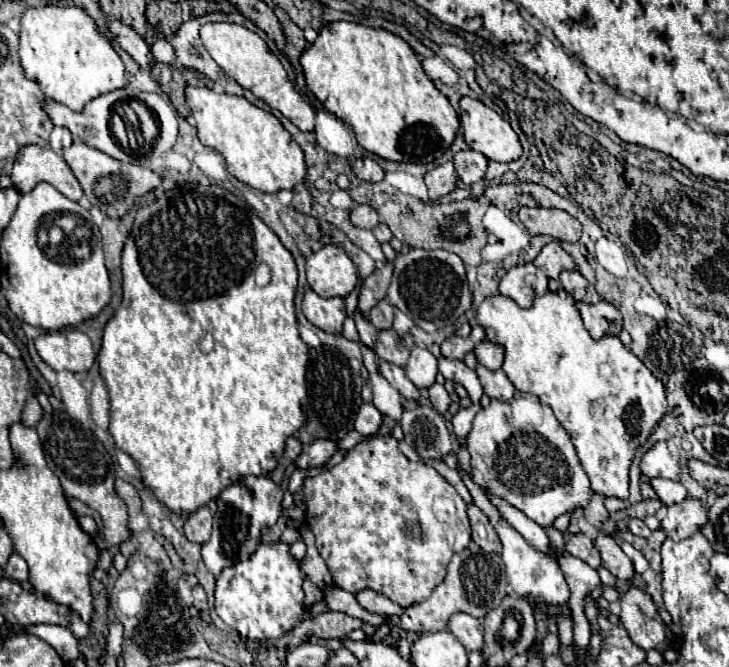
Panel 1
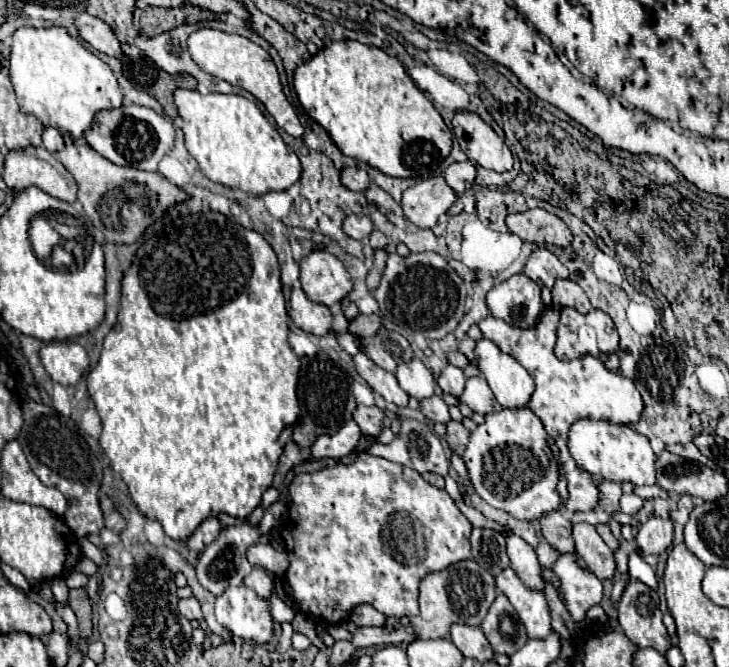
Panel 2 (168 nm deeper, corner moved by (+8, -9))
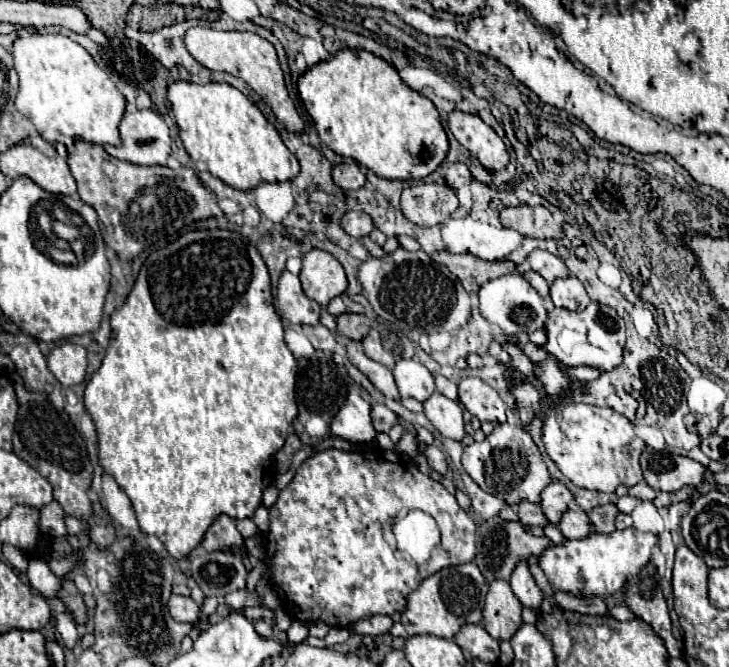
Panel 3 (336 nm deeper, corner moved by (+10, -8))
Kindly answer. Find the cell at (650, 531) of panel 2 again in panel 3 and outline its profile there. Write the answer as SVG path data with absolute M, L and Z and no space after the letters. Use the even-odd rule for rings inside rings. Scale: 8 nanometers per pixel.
M634 527L612 531L612 533L590 533L584 539L564 539L564 543L550 543L538 557L538 567L548 577L548 583L556 591L592 597L610 597L624 589L628 577L640 573L640 569L650 561L652 547L658 537L652 533L640 533Z

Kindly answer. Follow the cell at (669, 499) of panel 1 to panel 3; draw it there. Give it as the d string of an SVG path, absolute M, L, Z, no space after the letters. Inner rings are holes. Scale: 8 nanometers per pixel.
M640 481L638 485L630 487L628 493L634 495L634 497L638 497L638 499L642 499L642 501L652 501L652 499L656 497L656 491L654 491L646 481Z

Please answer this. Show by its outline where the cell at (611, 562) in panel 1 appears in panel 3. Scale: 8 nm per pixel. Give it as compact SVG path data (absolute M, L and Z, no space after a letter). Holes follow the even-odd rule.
M566 509L560 519L560 531L564 537L586 537L594 531L588 515L580 509Z

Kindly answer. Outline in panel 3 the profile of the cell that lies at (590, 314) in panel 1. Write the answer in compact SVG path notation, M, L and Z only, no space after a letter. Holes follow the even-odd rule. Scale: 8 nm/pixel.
M590 303L584 311L568 311L568 309L552 309L546 321L546 353L554 355L562 365L580 367L588 365L598 371L612 371L622 365L622 351L626 345L626 327L624 319L608 305Z

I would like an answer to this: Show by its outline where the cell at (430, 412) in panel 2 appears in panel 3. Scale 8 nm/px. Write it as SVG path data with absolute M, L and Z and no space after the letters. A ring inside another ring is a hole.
M434 391L428 401L424 401L424 415L442 433L442 437L462 441L466 435L462 407L438 391Z

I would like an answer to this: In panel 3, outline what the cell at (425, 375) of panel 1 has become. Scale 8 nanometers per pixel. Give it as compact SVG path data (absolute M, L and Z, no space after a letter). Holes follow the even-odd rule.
M414 357L414 359L400 359L394 369L394 379L400 389L402 397L414 397L418 401L426 401L434 391L434 377L432 373Z

